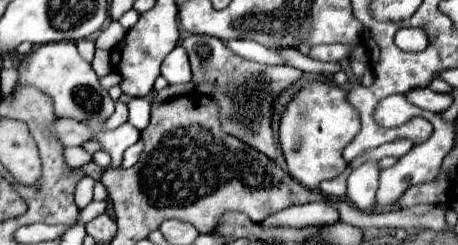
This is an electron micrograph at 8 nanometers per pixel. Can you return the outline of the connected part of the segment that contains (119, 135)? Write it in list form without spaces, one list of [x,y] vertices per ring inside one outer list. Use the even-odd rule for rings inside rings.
[[[124,122],[120,128],[110,132],[92,132],[92,140],[98,142],[104,152],[110,154],[114,168],[122,164],[124,150],[136,144],[138,138],[140,138],[140,132],[130,122]]]

